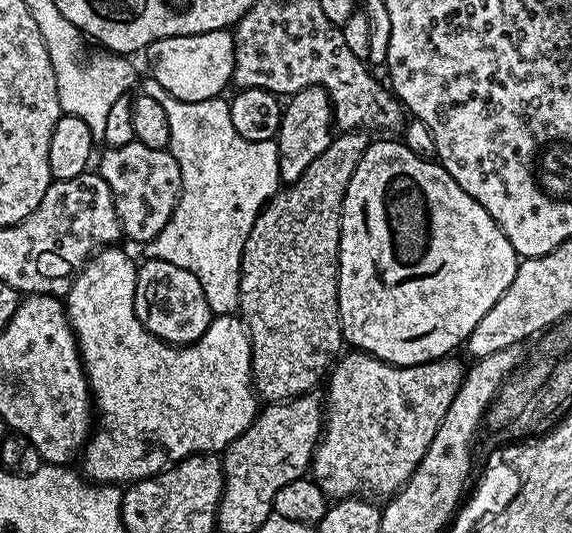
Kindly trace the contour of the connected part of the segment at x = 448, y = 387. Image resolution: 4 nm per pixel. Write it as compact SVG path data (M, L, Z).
M345 352L336 359L327 378L329 398L327 394L321 440L311 463L311 477L324 494L333 500L354 496L385 500L405 485L431 448L431 440L435 440L435 432L439 432L439 424L443 424L443 416L447 416L447 408L451 408L451 400L455 400L465 378L466 367L455 359L446 356L414 366L392 366L374 354L360 352Z

